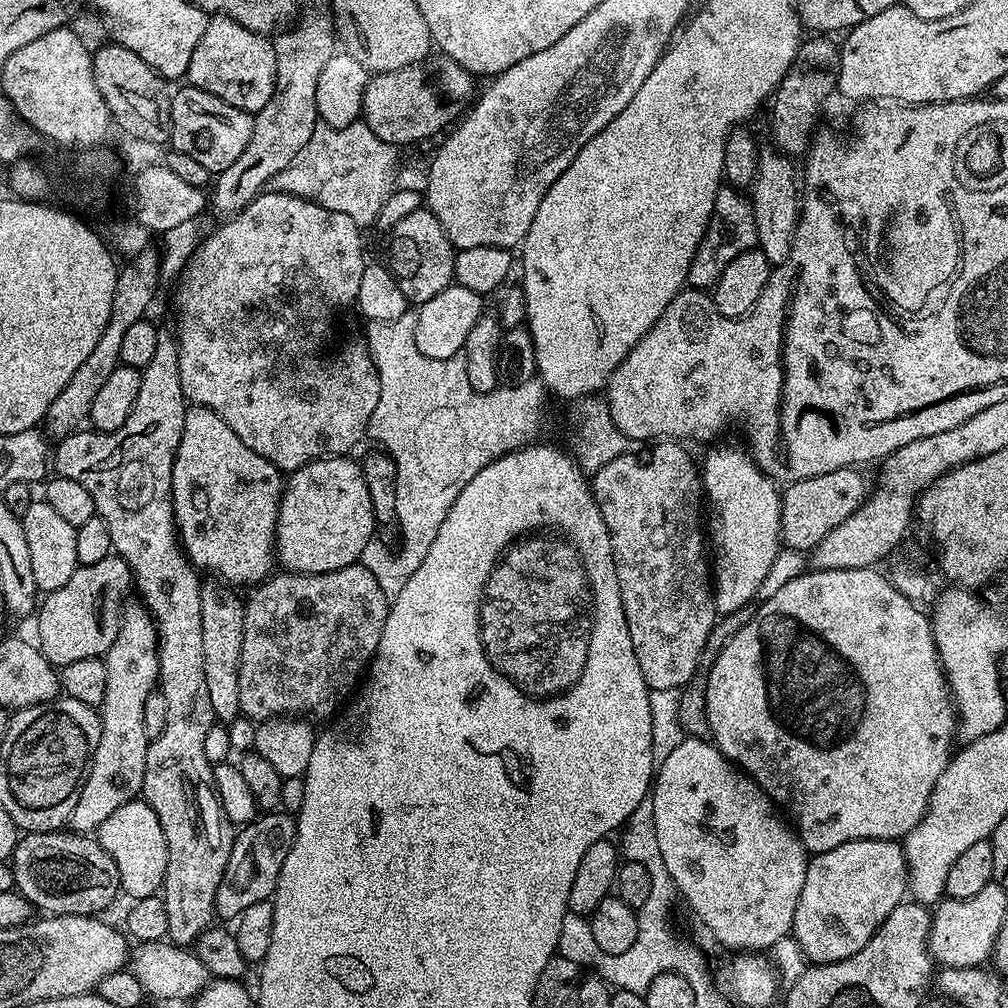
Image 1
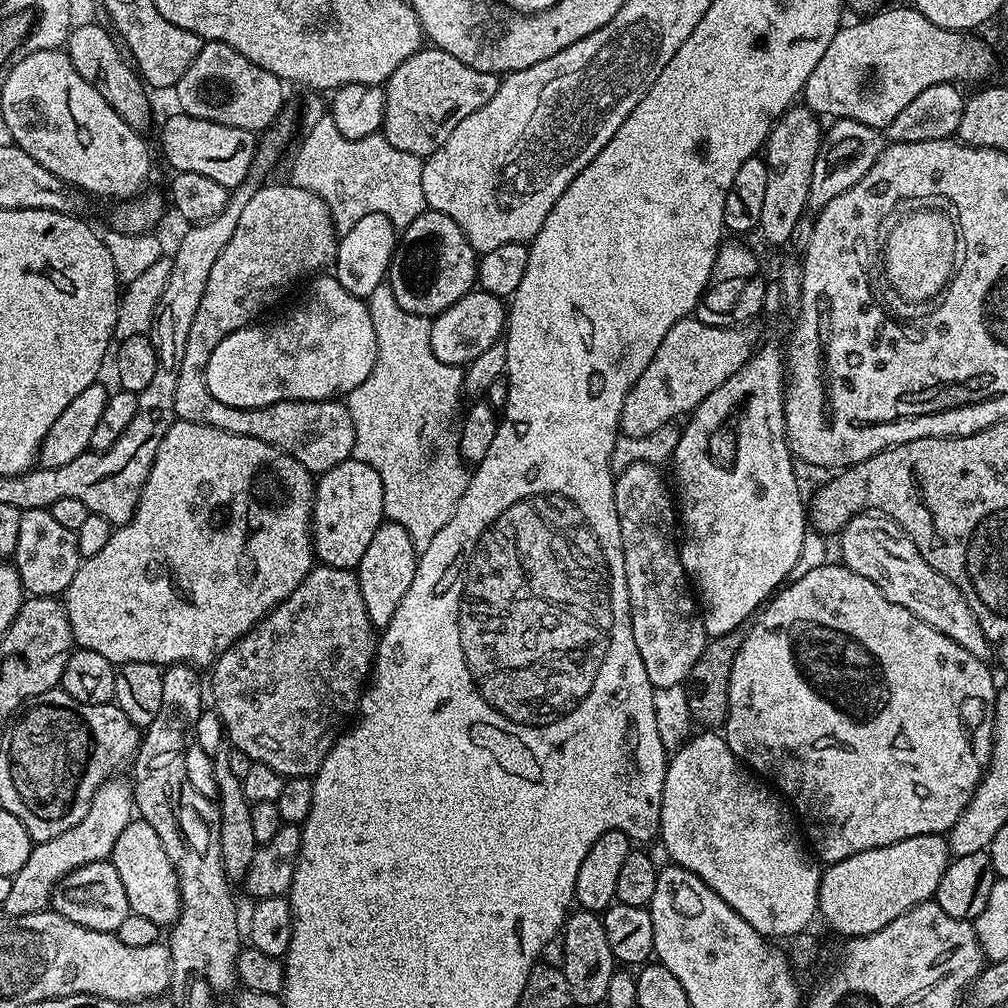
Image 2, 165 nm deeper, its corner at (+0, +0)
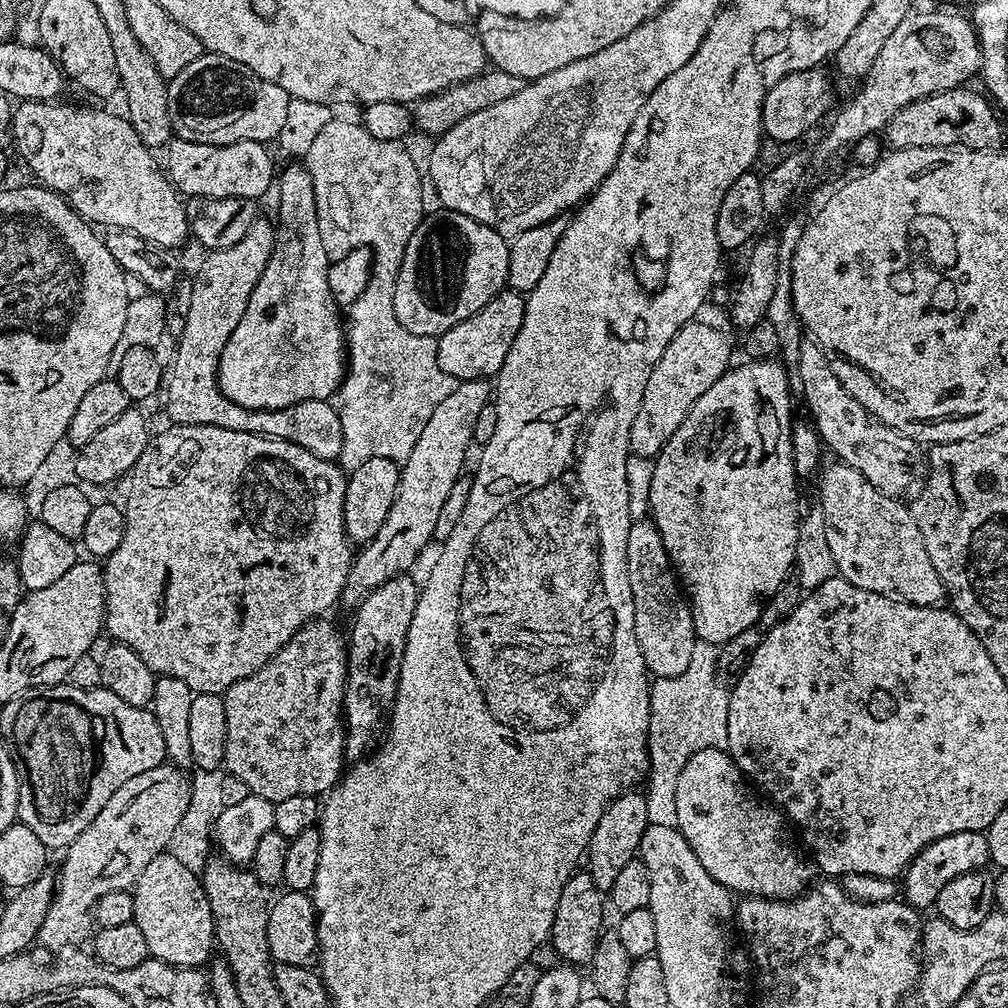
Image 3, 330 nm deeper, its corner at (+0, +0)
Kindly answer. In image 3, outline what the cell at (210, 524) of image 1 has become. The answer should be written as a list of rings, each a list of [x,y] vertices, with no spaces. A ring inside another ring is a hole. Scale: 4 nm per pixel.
[[[172,424],[165,432],[151,437],[138,462],[130,473],[132,489],[128,501],[122,507],[126,518],[126,534],[114,554],[103,561],[104,570],[104,628],[118,644],[128,644],[150,666],[150,670],[161,676],[182,678],[195,694],[209,692],[221,695],[234,682],[254,674],[298,630],[303,624],[323,617],[327,608],[337,607],[348,571],[352,569],[354,548],[346,534],[344,525],[344,499],[348,477],[345,469],[334,460],[323,460],[310,450],[285,440],[271,440],[269,436],[255,436],[249,432],[222,430],[222,426],[198,426],[197,424]]]

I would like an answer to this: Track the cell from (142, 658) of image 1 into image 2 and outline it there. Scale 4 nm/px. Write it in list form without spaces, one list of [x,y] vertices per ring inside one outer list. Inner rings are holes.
[[[110,778],[102,786],[98,786],[98,790],[94,794],[94,798],[90,798],[90,810],[86,810],[82,822],[70,826],[70,830],[66,830],[62,834],[58,834],[58,838],[50,838],[33,843],[30,858],[26,858],[26,866],[22,866],[22,870],[18,870],[18,874],[12,877],[13,886],[10,894],[7,895],[3,911],[7,915],[15,918],[25,916],[31,912],[43,912],[49,907],[50,893],[65,876],[70,875],[75,868],[86,866],[90,862],[98,862],[99,860],[108,860],[114,850],[114,842],[118,842],[118,834],[122,834],[122,830],[126,830],[126,826],[134,818],[134,801],[132,799],[132,785],[127,779],[116,780]]]

